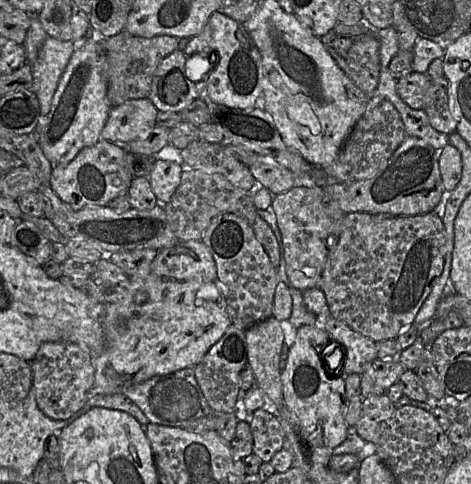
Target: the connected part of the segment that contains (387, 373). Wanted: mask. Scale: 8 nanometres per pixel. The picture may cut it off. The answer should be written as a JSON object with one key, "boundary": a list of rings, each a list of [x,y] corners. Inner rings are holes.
{"boundary":[[[376,358],[361,375],[361,397],[383,395],[394,383],[399,381],[407,370],[398,359],[380,360]]]}

